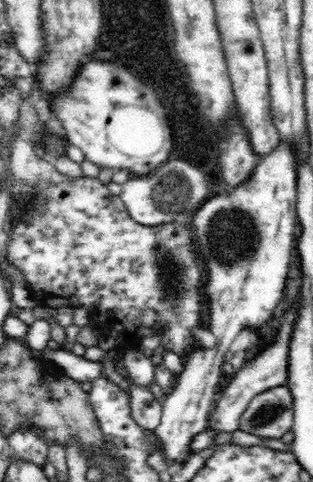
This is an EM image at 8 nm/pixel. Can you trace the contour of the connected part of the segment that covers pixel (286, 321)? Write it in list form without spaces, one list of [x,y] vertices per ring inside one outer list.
[[[296,305],[286,312],[282,318],[282,326],[280,326],[280,334],[276,336],[273,342],[264,344],[260,350],[256,350],[254,354],[250,352],[244,366],[231,378],[231,382],[222,390],[220,390],[221,398],[217,400],[216,408],[210,409],[207,414],[207,425],[203,431],[195,434],[190,441],[190,457],[198,452],[214,447],[214,436],[219,432],[234,432],[238,429],[240,416],[246,410],[247,406],[254,396],[274,388],[275,386],[284,386],[288,380],[288,340],[291,335],[292,324],[297,317]]]

